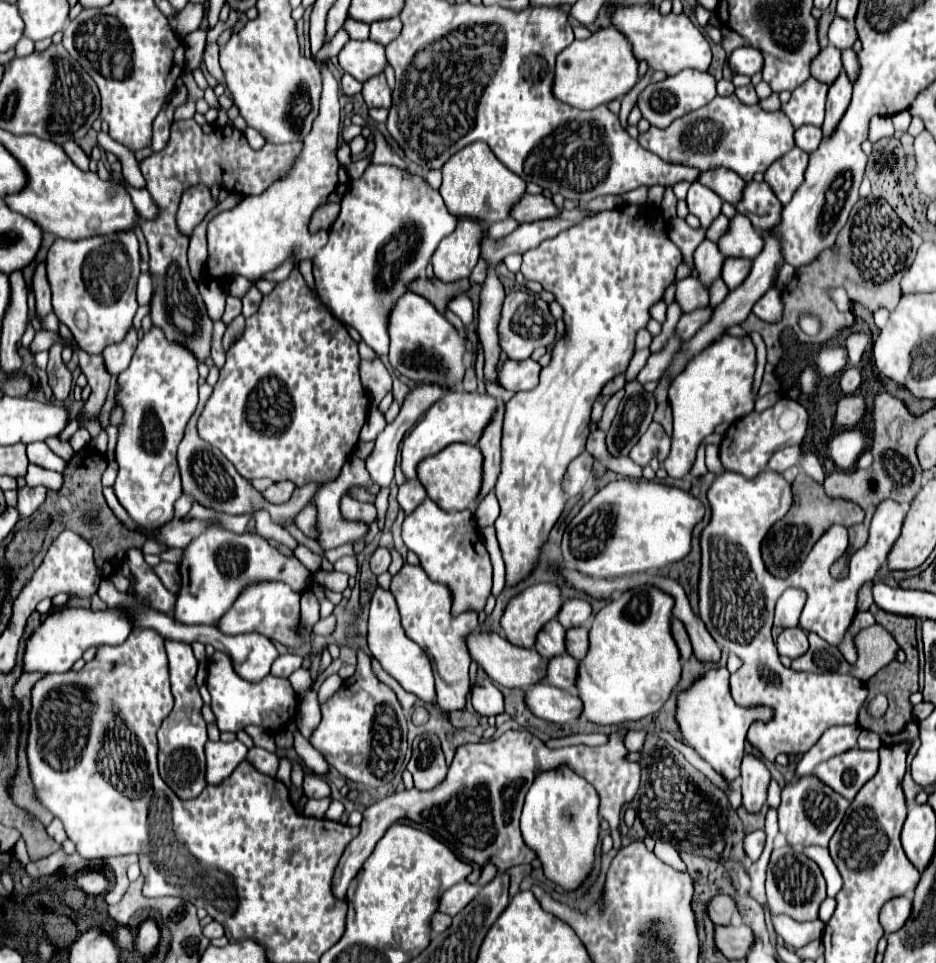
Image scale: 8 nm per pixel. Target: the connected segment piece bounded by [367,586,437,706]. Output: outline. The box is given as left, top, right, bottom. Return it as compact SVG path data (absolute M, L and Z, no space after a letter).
M381 586L375 588L371 596L371 606L369 606L369 650L373 658L383 666L385 672L389 672L407 692L415 694L419 700L425 704L435 706L437 696L435 696L435 682L433 682L433 672L431 672L431 660L423 652L419 644L409 640L401 628L401 618L399 610L395 604L395 598L389 590L383 590Z

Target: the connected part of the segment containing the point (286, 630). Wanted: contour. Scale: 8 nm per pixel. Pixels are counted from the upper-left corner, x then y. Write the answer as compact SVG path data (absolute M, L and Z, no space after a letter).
M255 582L255 584L249 584L241 590L241 594L233 602L233 606L219 618L217 628L229 636L245 634L245 632L259 632L267 638L281 642L283 646L299 648L301 638L295 634L297 620L299 620L299 596L297 596L297 592L293 592L283 582Z

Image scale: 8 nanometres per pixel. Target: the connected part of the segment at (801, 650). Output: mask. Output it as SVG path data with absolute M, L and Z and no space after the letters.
M799 626L783 630L783 632L779 634L779 638L777 638L777 650L779 650L781 656L799 658L801 654L805 654L807 648L809 648L809 644L807 644L807 634L805 634L805 630L801 630Z

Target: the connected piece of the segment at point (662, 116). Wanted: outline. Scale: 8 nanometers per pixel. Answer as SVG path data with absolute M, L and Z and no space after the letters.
M685 68L679 74L669 76L665 80L657 82L657 84L649 84L639 94L637 104L643 112L643 118L647 118L649 124L665 128L665 126L669 126L669 122L673 122L673 118L679 118L681 114L687 114L691 110L697 110L697 108L709 104L717 96L715 84L717 82L709 72L699 72L699 70L693 70L693 68Z

